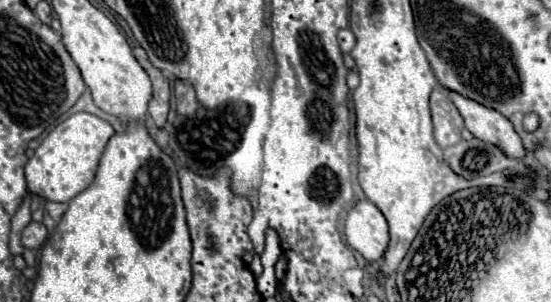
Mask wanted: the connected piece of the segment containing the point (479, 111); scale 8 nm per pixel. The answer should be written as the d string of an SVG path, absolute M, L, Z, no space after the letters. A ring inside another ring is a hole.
M437 85L441 91L447 91L455 107L459 109L461 117L465 119L465 127L481 141L493 143L505 151L505 155L521 159L525 157L525 149L521 143L521 137L515 133L509 119L505 119L499 111L493 111L473 99L465 99L463 95L457 95L455 91L449 91L441 85Z

